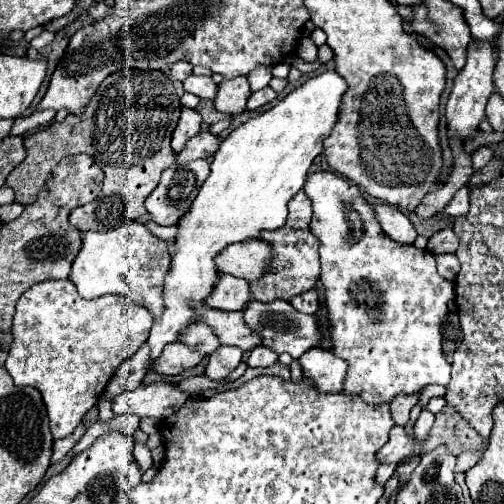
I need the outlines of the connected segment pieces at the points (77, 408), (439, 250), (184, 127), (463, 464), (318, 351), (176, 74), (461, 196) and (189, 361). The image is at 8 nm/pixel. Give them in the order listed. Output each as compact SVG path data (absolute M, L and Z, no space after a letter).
M70 280L38 282L30 290L26 290L16 304L12 324L14 344L8 352L6 370L16 386L34 386L42 394L50 418L52 436L54 440L60 440L76 430L84 414L96 404L98 396L104 392L108 380L118 370L118 366L128 360L140 348L142 342L148 340L152 324L152 314L144 310L144 306L136 306L130 298L108 296L84 300L76 298L76 290L70 286Z
M444 228L440 232L436 232L434 236L430 236L428 240L428 252L432 254L454 254L458 250L458 238L452 232L452 228Z
M182 108L182 116L180 116L178 126L176 126L174 134L172 134L172 150L174 150L174 154L178 154L184 148L184 144L192 136L196 136L200 132L200 126L202 126L200 112L194 110L194 108Z
M480 450L480 452L464 452L464 454L460 454L458 464L456 464L456 472L466 472L468 468L472 468L472 466L478 462L478 458L482 458L482 454L484 454L484 450Z
M312 348L298 358L302 372L306 378L312 380L314 388L322 394L336 394L342 390L346 362L342 358L332 356L332 352L322 348Z
M174 62L172 64L172 78L174 80L184 80L184 78L188 78L192 74L192 64L188 64L188 62Z
M462 187L450 201L448 206L438 214L438 218L446 218L448 215L457 218L463 216L469 211L469 192L468 187Z
M174 342L174 344L164 346L162 354L154 360L152 370L158 374L180 374L180 372L200 364L202 358L204 358L204 354L200 354L192 348L186 348L180 342Z

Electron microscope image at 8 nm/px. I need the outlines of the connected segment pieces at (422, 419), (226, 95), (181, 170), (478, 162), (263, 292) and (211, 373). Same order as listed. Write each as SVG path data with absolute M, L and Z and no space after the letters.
M422 410L416 424L414 424L414 438L420 440L420 442L426 440L428 434L430 434L432 424L434 424L434 414L430 410Z
M238 76L232 80L222 80L218 84L218 94L214 98L214 106L224 114L240 114L246 110L246 100L250 94L248 78Z
M208 160L188 162L184 166L174 164L164 170L158 188L146 198L150 218L160 226L174 226L184 216L184 210L190 208L208 172Z
M482 146L471 155L472 165L475 171L486 166L494 157L494 152L489 147Z
M300 190L290 202L288 202L288 220L282 228L278 230L264 230L260 232L260 240L268 242L272 248L272 262L266 268L266 272L250 282L250 292L252 298L258 302L274 302L274 300L284 300L290 302L294 296L314 288L318 276L320 276L320 242L318 238L310 232L310 218L312 218L312 202L306 196L304 190Z
M220 346L216 352L210 354L210 362L206 366L206 376L210 380L224 380L238 364L242 362L242 350L240 348L228 348Z

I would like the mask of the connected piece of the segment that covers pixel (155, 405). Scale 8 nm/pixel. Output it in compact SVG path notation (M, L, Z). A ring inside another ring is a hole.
M150 384L150 386L140 386L134 392L124 392L118 394L112 400L112 412L116 416L120 414L136 414L140 418L156 418L162 420L170 414L174 414L184 402L186 394L176 390L172 384Z

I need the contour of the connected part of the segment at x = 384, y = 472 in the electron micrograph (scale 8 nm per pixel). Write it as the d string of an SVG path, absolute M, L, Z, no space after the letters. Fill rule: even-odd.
M380 465L376 474L376 483L378 485L385 485L385 483L393 476L395 473L396 465Z

